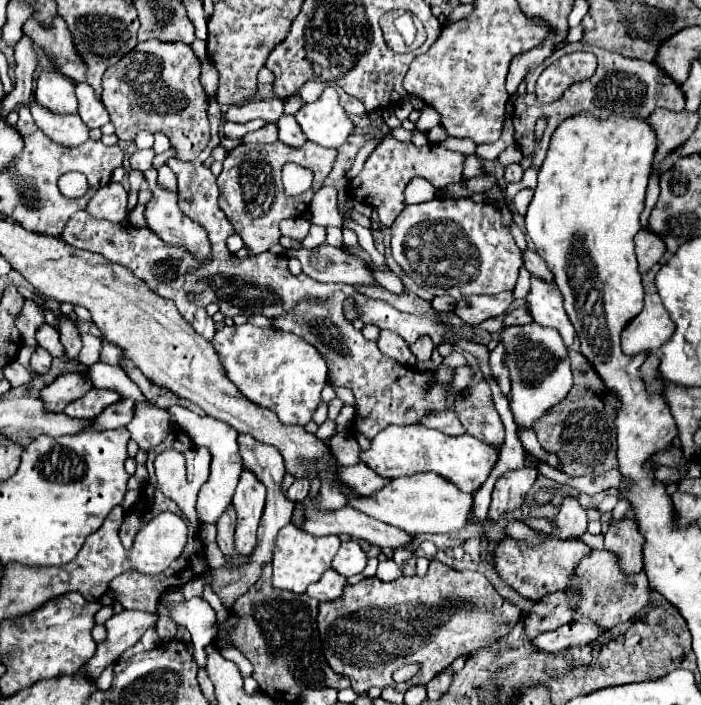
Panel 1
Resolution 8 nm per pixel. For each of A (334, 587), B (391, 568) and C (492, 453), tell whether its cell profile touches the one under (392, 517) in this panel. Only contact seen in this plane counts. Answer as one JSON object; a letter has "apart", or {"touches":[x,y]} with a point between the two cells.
{"A":"apart","B":"apart","C":{"touches":[437,474]}}

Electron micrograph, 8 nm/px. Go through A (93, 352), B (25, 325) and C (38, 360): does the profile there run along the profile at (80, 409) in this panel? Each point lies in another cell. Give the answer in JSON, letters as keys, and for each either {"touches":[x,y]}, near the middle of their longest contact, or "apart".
{"A":"apart","B":"apart","C":"apart"}

